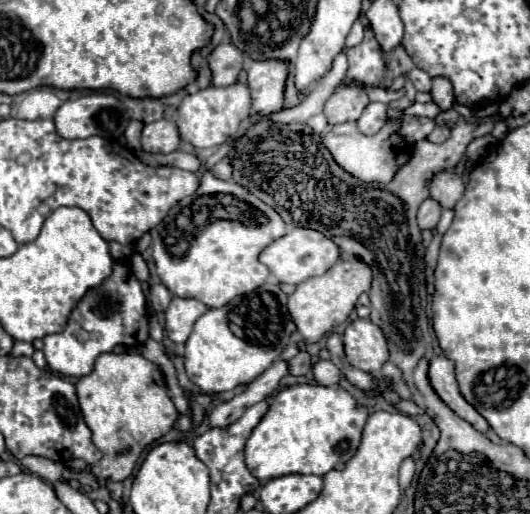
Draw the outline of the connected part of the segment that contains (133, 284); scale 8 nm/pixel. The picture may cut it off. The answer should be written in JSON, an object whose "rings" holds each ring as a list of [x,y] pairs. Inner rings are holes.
{"rings":[[[115,261],[113,273],[101,285],[89,289],[69,315],[65,331],[43,337],[43,353],[51,371],[69,377],[83,377],[101,353],[113,351],[115,345],[137,347],[149,339],[149,311],[141,281],[133,275],[129,261]]]}

